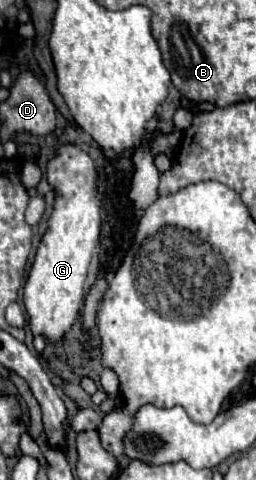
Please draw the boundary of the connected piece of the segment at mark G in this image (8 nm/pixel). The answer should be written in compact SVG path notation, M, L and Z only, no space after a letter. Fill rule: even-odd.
M61 145L53 159L47 163L47 183L55 191L55 201L53 201L53 211L47 221L47 231L41 237L41 243L37 247L37 255L33 261L33 267L29 271L25 289L23 289L23 301L25 309L29 315L29 325L33 333L41 333L47 341L59 341L73 325L75 317L79 315L81 303L83 303L83 283L99 241L99 231L101 231L101 217L99 217L99 205L95 197L95 163L93 159L79 149L77 145Z

